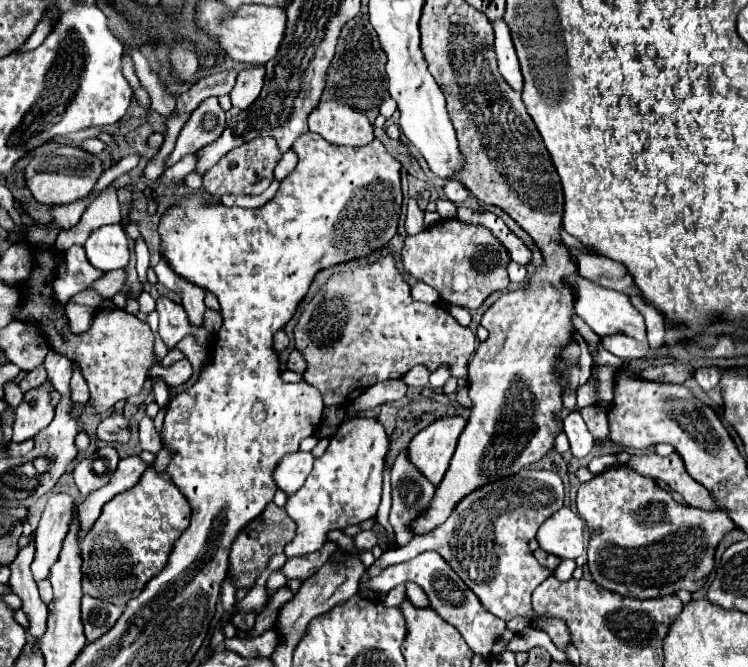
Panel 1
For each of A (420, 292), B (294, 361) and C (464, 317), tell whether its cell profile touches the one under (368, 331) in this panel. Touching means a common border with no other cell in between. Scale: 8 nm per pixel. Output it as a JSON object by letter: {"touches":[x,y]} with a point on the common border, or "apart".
{"A":{"touches":[421,301]},"B":{"touches":[303,358]},"C":{"touches":[455,318]}}

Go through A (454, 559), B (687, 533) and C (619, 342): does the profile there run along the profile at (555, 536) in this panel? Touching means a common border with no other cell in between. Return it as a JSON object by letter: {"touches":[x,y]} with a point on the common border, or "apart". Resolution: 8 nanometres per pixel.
{"A":{"touches":[547,518]},"B":{"touches":[581,517]},"C":"apart"}

